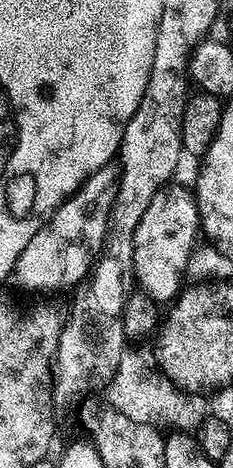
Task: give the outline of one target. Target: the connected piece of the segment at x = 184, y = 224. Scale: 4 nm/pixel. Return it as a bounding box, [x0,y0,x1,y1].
[131,182,202,306]

